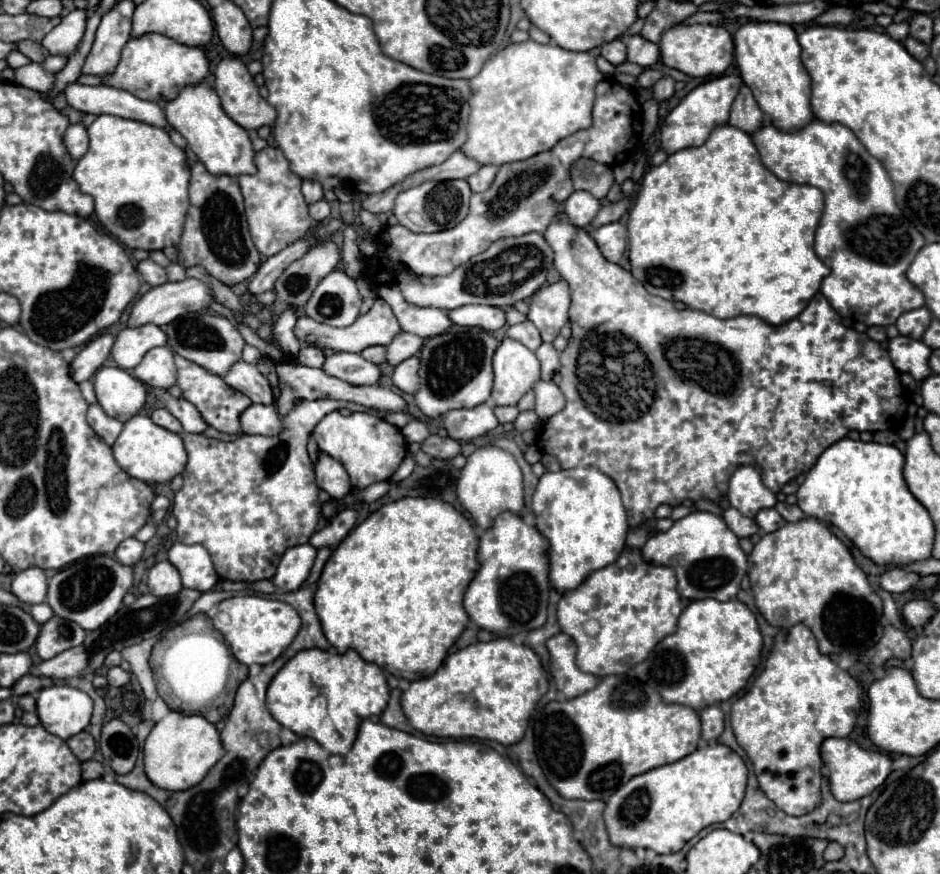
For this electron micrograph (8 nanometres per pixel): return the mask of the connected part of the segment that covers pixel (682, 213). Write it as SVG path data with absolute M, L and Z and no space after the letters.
M725 124L715 128L703 146L679 150L643 176L637 200L627 214L631 274L647 292L665 300L679 300L721 318L753 314L777 326L799 316L819 292L821 280L829 276L829 268L813 252L821 212L819 188L781 182L761 164L751 136Z

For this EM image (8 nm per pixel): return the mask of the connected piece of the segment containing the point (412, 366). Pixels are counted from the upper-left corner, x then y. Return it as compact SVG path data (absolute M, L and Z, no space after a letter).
M407 358L403 360L395 372L393 372L393 384L407 392L407 394L417 394L417 372L419 372L419 358Z

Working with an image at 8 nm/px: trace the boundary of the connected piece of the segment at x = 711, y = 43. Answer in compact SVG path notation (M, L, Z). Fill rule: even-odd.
M675 24L665 30L659 42L661 62L693 78L721 76L733 62L733 38L723 26L711 24Z

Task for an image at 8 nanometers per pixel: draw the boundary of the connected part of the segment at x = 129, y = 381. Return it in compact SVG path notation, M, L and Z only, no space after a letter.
M99 368L95 378L95 392L107 416L125 422L133 418L147 400L147 388L123 368Z

